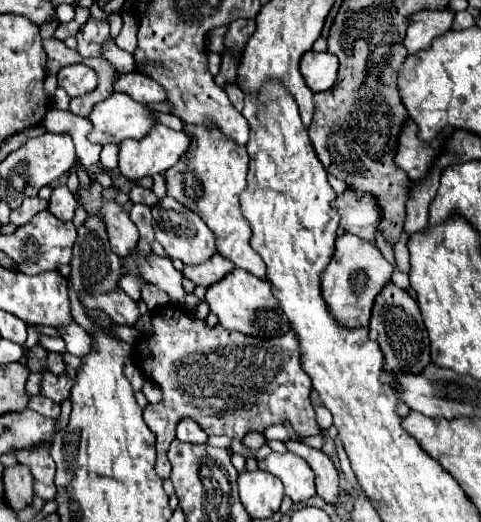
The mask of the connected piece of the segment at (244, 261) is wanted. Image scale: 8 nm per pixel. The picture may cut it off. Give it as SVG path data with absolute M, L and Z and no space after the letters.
M186 124L184 130L198 140L198 148L188 160L180 160L164 174L168 194L188 206L194 214L202 216L204 224L216 236L216 250L220 256L266 280L264 260L250 248L250 226L240 212L240 194L246 190L248 174L246 148L222 140L222 136L214 136L214 132L202 132L202 128L194 128L192 124Z

